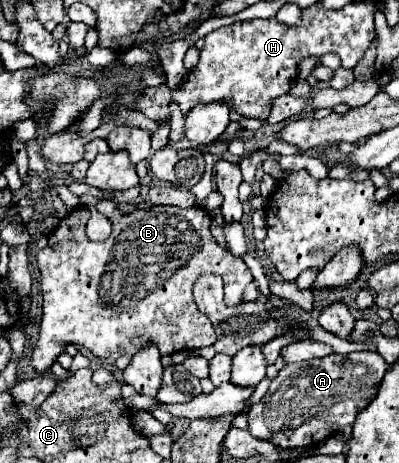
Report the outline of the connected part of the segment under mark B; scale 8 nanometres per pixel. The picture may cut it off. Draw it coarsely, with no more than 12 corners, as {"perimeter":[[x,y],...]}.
{"perimeter":[[77,206],[35,254],[31,366],[215,342],[191,286],[243,302],[247,264],[201,206]]}

